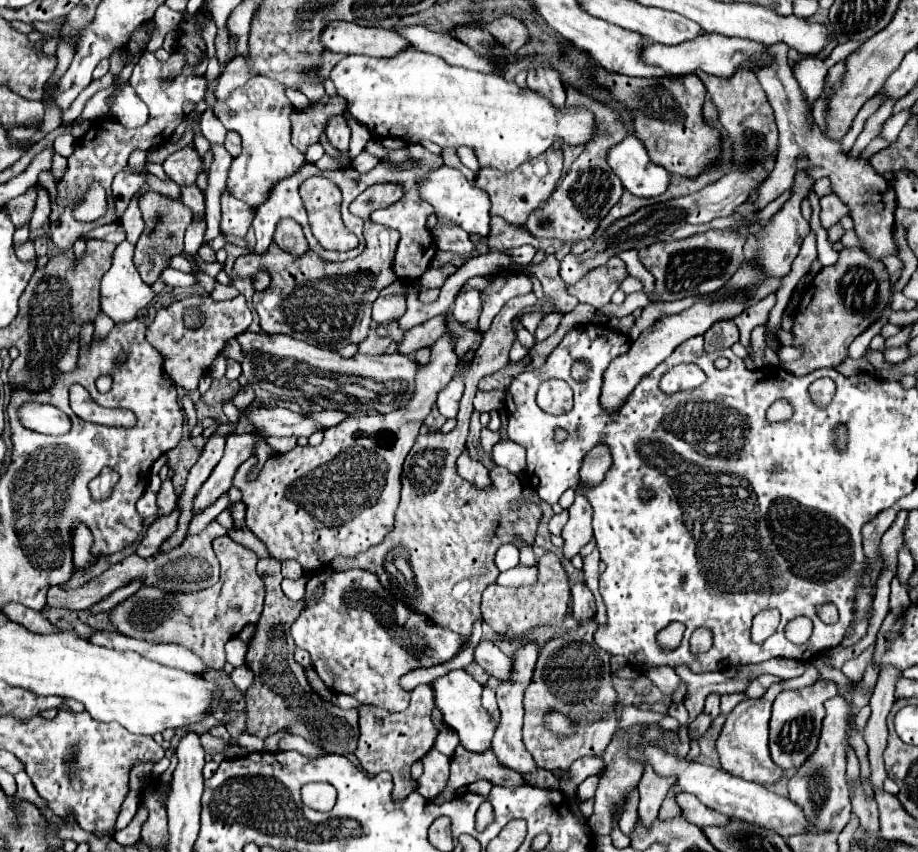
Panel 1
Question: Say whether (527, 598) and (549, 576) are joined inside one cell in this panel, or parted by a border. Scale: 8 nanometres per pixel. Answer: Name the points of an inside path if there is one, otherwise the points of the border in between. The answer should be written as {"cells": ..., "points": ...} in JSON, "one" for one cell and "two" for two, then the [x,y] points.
{"cells":"one","points":[[538,604],[555,588]]}

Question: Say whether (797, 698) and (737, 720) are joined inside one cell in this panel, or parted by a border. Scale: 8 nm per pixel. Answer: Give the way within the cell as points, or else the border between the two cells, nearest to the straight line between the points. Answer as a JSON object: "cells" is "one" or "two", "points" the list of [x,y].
{"cells":"two","points":[[783,770],[772,761],[769,750],[769,722],[773,702],[782,691],[803,689],[812,683],[816,683],[818,679],[822,679]]}

